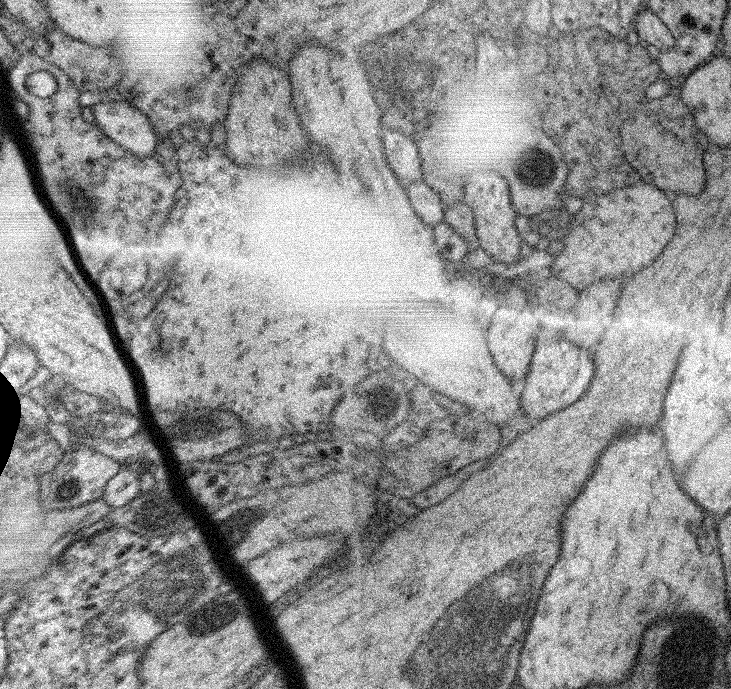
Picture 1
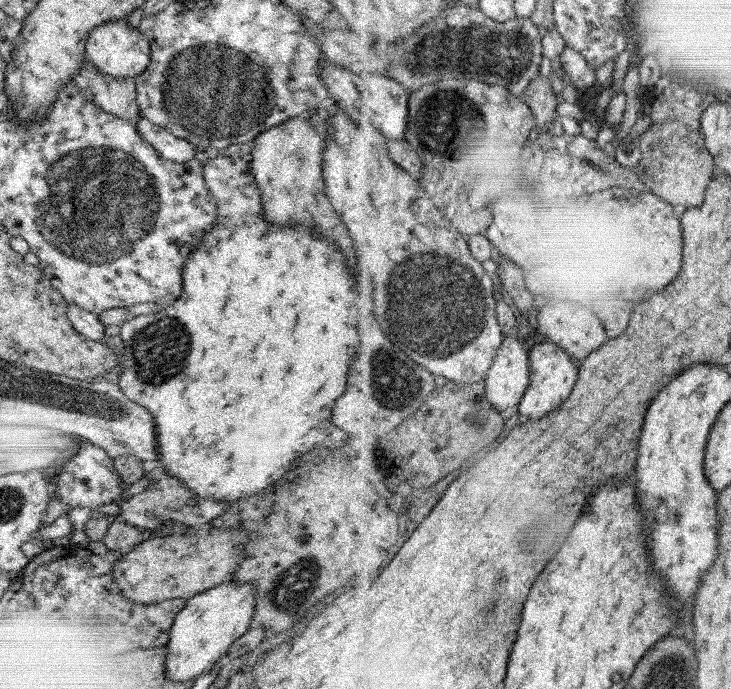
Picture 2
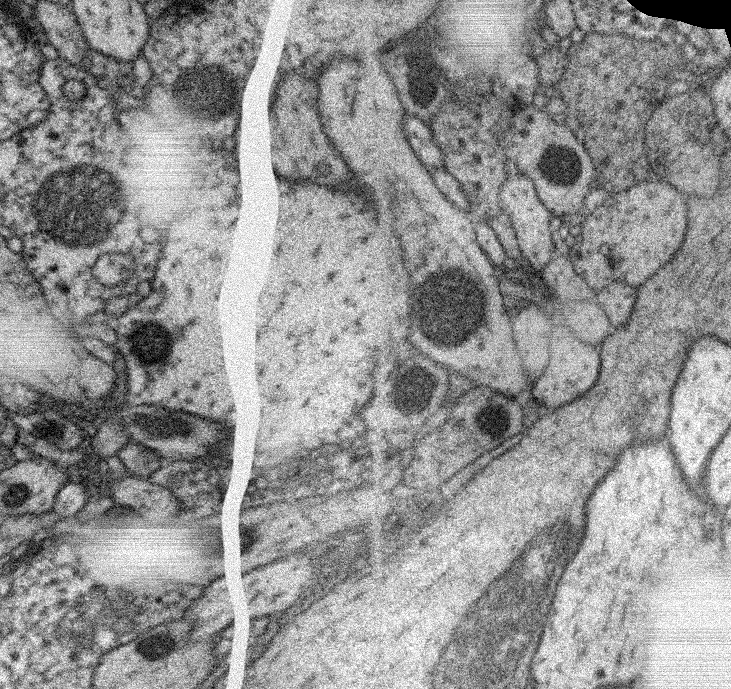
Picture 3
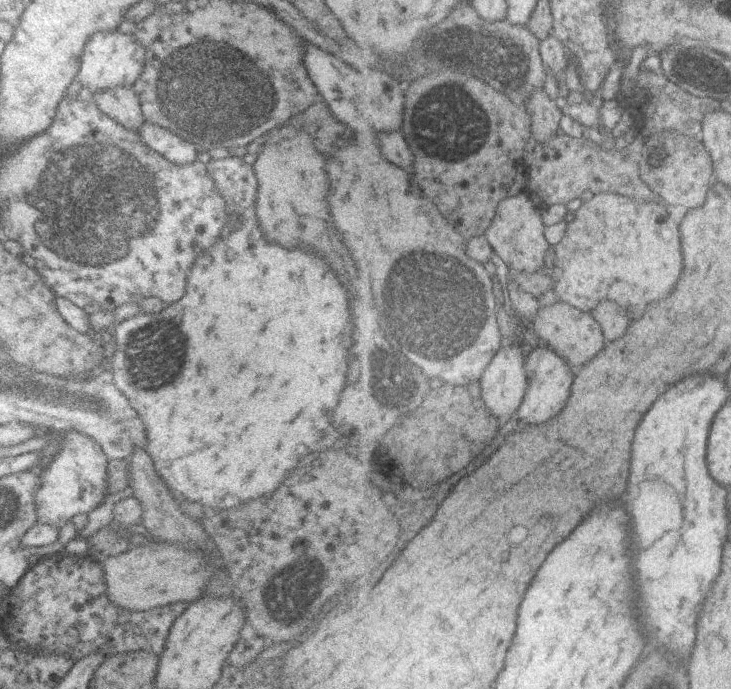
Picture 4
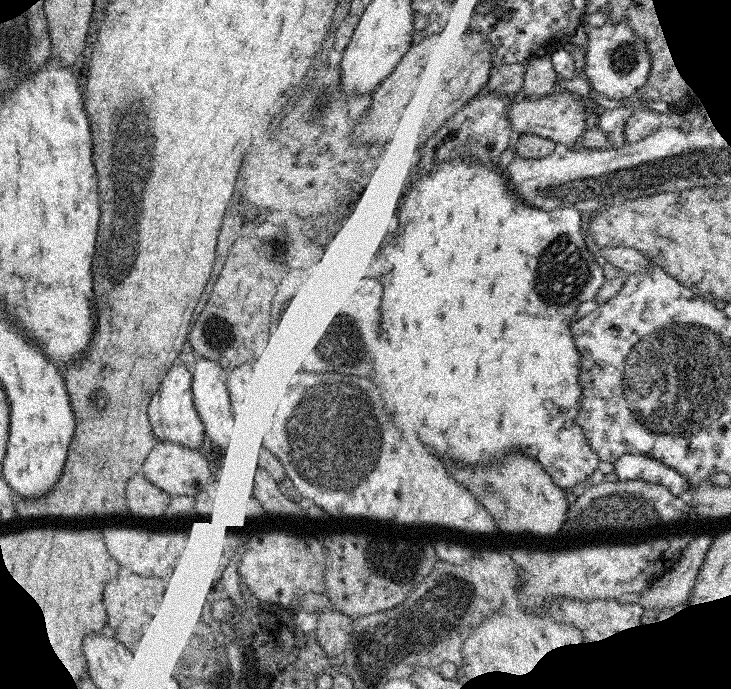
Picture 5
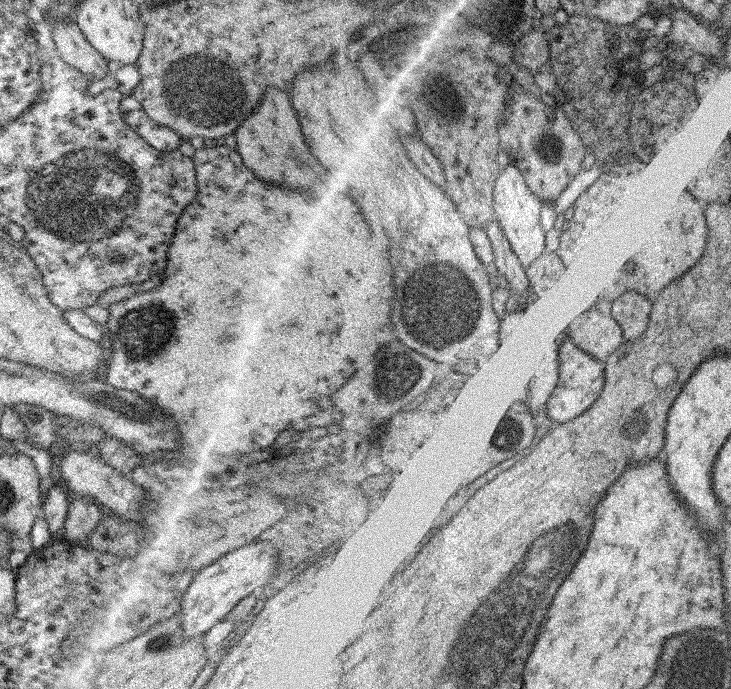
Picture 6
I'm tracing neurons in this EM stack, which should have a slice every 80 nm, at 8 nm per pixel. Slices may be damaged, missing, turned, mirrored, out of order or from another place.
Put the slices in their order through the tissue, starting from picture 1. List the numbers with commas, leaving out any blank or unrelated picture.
1, 3, 6, 5, 2, 4

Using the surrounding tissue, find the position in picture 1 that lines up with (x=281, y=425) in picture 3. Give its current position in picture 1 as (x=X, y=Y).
(x=253, y=419)

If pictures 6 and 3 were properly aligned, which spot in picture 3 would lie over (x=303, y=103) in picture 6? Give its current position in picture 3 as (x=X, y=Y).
(x=331, y=107)

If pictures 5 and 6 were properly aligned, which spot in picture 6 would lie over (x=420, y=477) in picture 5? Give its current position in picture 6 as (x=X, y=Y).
(x=384, y=222)

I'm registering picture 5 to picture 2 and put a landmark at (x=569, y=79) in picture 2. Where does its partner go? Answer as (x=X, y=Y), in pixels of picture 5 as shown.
(x=310, y=654)

